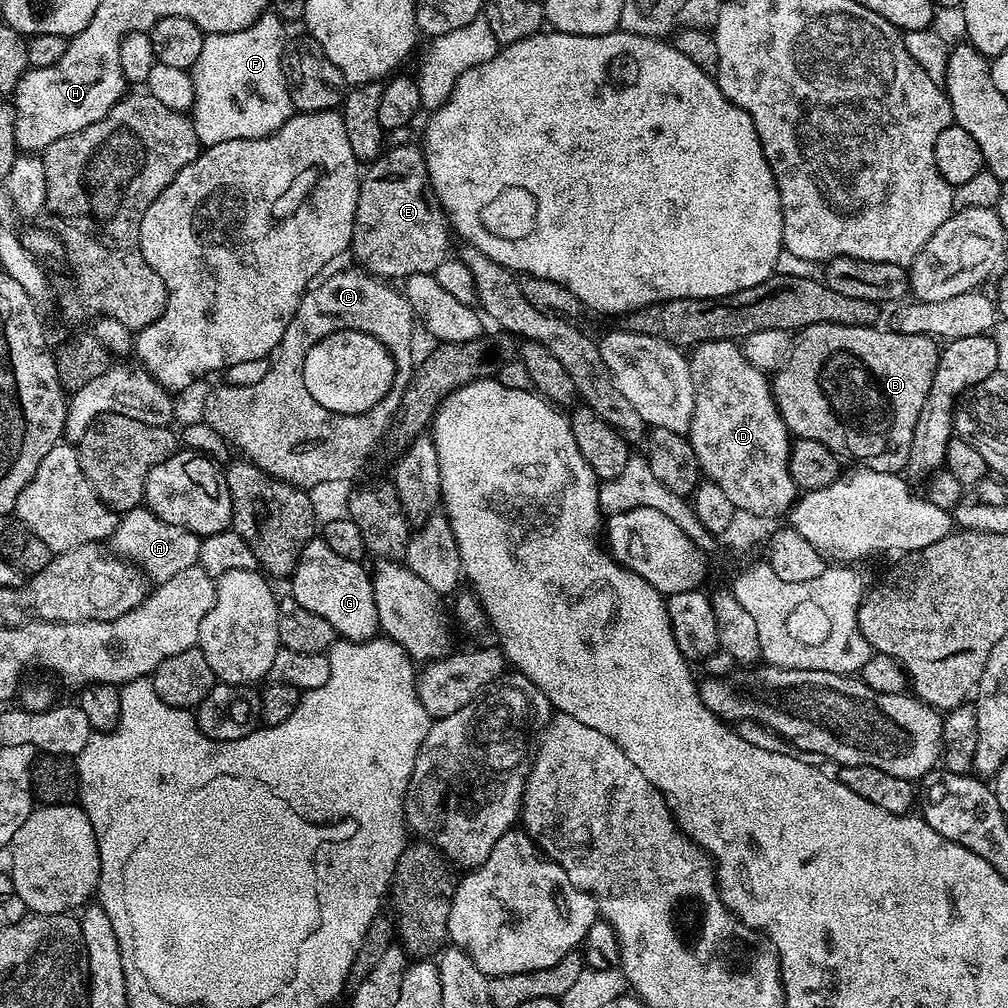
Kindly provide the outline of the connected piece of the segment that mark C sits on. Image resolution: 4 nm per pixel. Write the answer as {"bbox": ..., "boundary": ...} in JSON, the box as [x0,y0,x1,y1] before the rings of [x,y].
{"bbox":[279,268,416,366],"boundary":[[[352,268],[323,277],[309,287],[287,324],[279,348],[288,348],[288,344],[292,344],[292,356],[300,356],[304,362],[310,347],[320,339],[342,329],[356,330],[376,337],[388,349],[395,363],[402,366],[408,360],[416,327],[408,300],[387,281],[371,276],[363,269]]]}

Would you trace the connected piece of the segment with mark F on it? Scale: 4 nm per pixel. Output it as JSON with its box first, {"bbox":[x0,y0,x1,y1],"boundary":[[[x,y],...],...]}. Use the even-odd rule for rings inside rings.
{"bbox":[190,10,294,145],"boundary":[[[269,10],[246,30],[205,35],[202,54],[190,69],[194,82],[190,119],[201,145],[269,136],[294,115],[284,73],[284,28],[285,21]]]}

